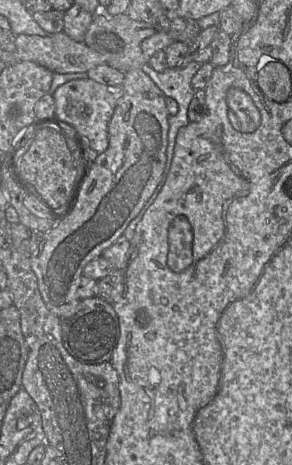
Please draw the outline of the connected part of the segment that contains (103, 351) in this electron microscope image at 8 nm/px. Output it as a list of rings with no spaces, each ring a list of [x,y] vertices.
[[[98,296],[80,301],[77,312],[61,320],[61,336],[67,352],[80,364],[111,363],[120,338],[119,320],[113,304]]]

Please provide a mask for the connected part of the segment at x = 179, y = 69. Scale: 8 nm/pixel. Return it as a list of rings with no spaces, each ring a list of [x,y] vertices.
[[[195,61],[186,66],[177,66],[168,68],[163,73],[156,72],[149,64],[144,65],[141,69],[146,73],[163,94],[174,99],[178,104],[178,111],[175,116],[169,116],[168,123],[168,144],[166,149],[166,162],[162,179],[152,197],[146,202],[139,214],[129,223],[123,235],[130,241],[132,240],[136,227],[142,220],[146,210],[154,202],[160,193],[168,177],[178,131],[190,123],[188,118],[189,104],[194,96],[195,90],[191,86],[191,80],[202,64]]]

